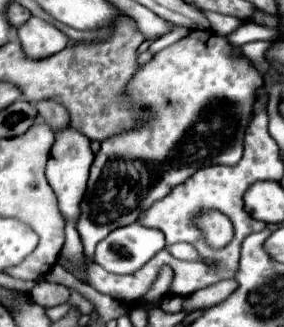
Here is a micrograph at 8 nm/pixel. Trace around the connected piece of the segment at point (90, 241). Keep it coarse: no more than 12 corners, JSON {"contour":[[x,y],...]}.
{"contour":[[222,35],[156,53],[152,119],[102,141],[76,229],[92,257],[194,171],[236,165],[262,77]]}

